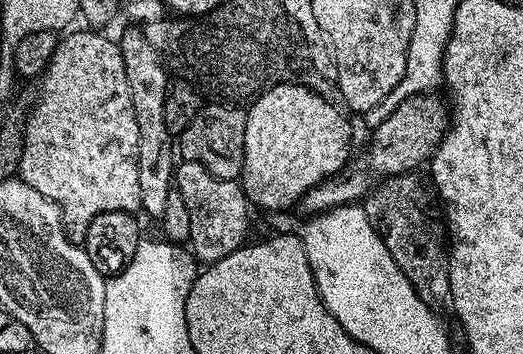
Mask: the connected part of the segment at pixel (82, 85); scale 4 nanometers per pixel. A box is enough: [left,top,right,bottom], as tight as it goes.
[17,30,141,246]

